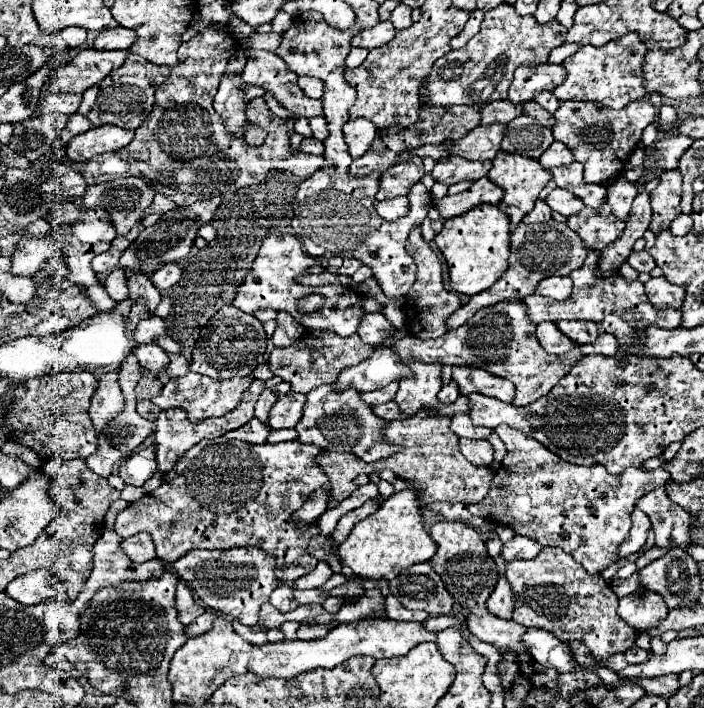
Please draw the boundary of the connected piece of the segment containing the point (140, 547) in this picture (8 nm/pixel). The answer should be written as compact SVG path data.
M138 532L130 538L126 538L120 546L132 562L148 562L148 560L156 558L156 548L154 548L152 536L148 532Z

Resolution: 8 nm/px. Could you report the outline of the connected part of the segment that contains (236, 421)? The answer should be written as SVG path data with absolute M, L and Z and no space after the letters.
M254 380L250 384L250 390L246 390L246 394L242 396L242 402L238 406L238 410L232 410L230 414L224 414L222 418L208 418L206 422L200 422L200 424L192 424L192 422L186 422L186 416L182 414L182 410L162 410L158 420L156 420L156 430L154 430L154 446L156 446L156 462L158 462L158 470L162 474L170 472L176 462L184 456L184 452L188 452L192 446L196 446L198 442L202 442L204 438L218 438L218 436L224 436L226 432L230 430L236 430L244 424L248 424L252 418L254 418L254 404L260 396L260 392L264 390L264 382L262 380Z

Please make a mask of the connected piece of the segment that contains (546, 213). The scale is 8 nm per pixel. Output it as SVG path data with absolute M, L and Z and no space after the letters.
M538 200L534 210L530 214L526 214L526 218L522 220L524 224L534 224L534 222L546 222L552 218L552 210L544 200Z

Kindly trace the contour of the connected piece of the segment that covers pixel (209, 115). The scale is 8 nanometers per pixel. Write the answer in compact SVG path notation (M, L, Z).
M204 30L198 32L192 40L180 44L178 48L178 66L172 68L170 78L156 90L156 102L152 112L148 114L146 122L136 130L134 140L114 152L114 154L100 154L98 158L92 158L90 162L86 162L84 168L84 180L88 184L98 184L98 182L112 182L118 178L126 178L126 176L142 176L148 180L148 184L162 196L170 198L176 206L188 206L194 204L196 200L206 200L212 196L222 196L224 192L236 192L242 186L250 186L250 184L260 184L270 170L286 170L292 172L298 178L310 178L310 174L314 174L318 170L318 166L322 166L322 156L308 156L300 150L294 150L290 146L290 136L288 136L288 120L286 118L278 118L276 114L270 112L270 108L266 106L264 98L254 98L248 102L246 106L246 124L248 126L258 126L266 132L266 138L260 146L250 146L244 140L244 128L240 132L230 132L224 126L224 120L220 114L216 114L212 102L214 102L214 94L218 88L218 82L222 78L222 72L226 72L226 64L228 60L236 54L238 50L238 40L224 30Z

